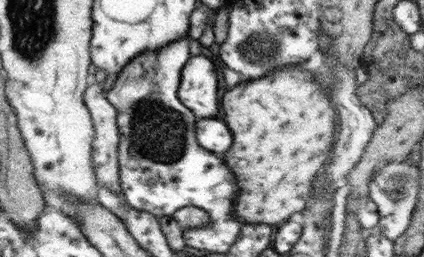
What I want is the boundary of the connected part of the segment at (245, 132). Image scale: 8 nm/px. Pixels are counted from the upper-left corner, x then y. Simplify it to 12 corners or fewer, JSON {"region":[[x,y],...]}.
{"region":[[304,65],[227,89],[244,224],[308,206],[338,116]]}

